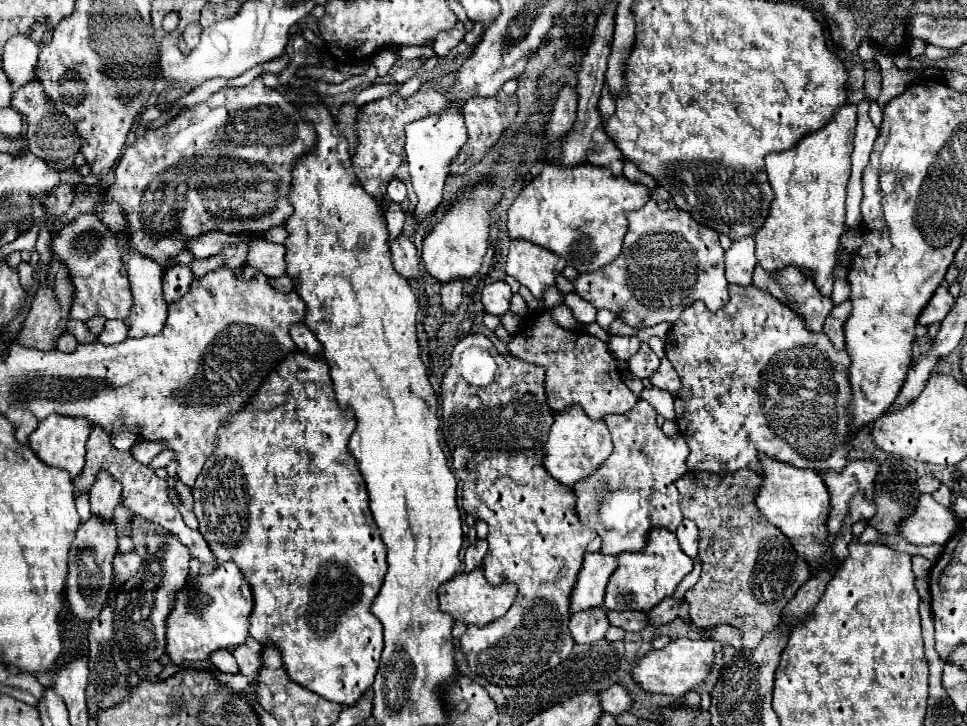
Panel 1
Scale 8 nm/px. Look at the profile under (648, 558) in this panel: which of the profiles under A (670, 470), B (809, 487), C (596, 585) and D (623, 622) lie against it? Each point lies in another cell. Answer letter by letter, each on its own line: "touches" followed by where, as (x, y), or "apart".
A: touches (645, 539)
B: apart
C: touches (607, 581)
D: touches (626, 611)

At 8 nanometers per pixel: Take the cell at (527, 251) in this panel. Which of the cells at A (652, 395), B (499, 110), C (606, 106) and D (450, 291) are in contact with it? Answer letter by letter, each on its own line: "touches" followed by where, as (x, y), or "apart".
A: apart
B: apart
C: apart
D: apart

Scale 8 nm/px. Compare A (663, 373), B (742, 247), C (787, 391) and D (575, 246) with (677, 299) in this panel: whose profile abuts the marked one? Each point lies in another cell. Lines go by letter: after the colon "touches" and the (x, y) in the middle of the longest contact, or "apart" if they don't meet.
A: apart
B: touches (724, 268)
C: touches (705, 305)
D: touches (622, 243)

